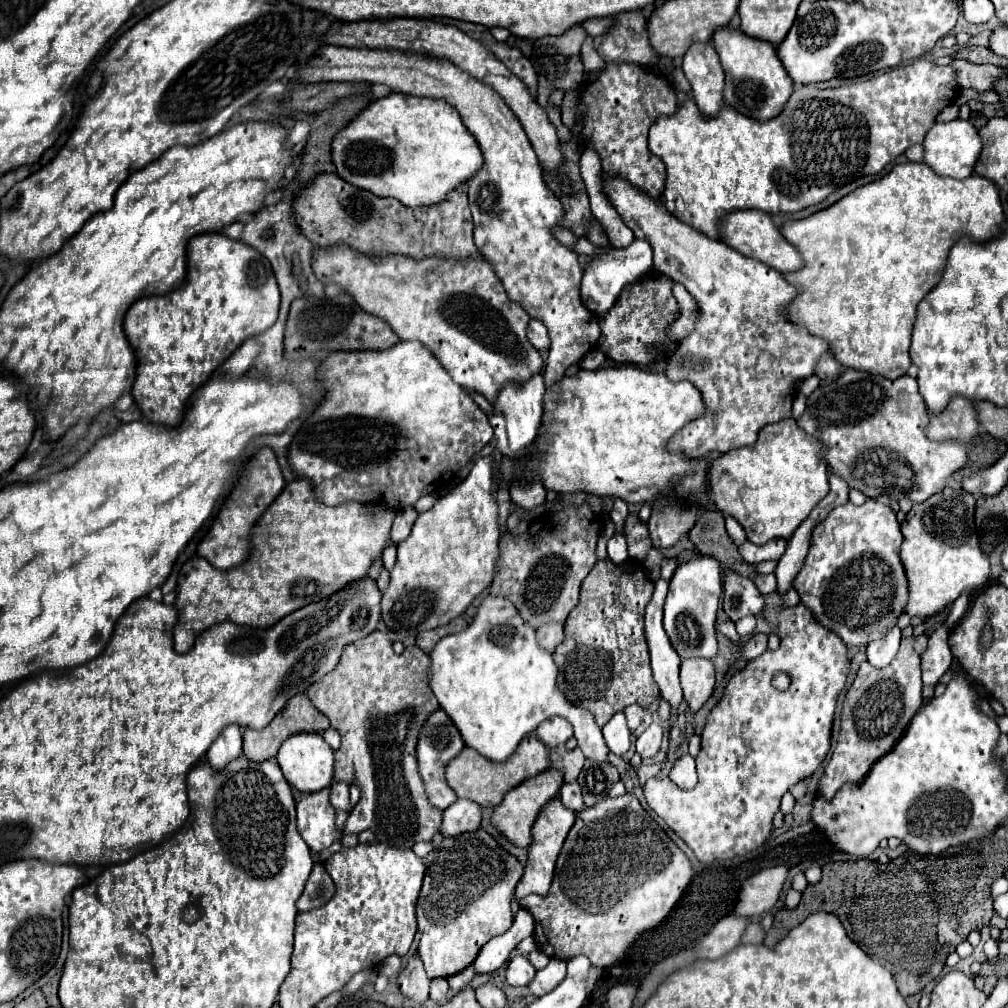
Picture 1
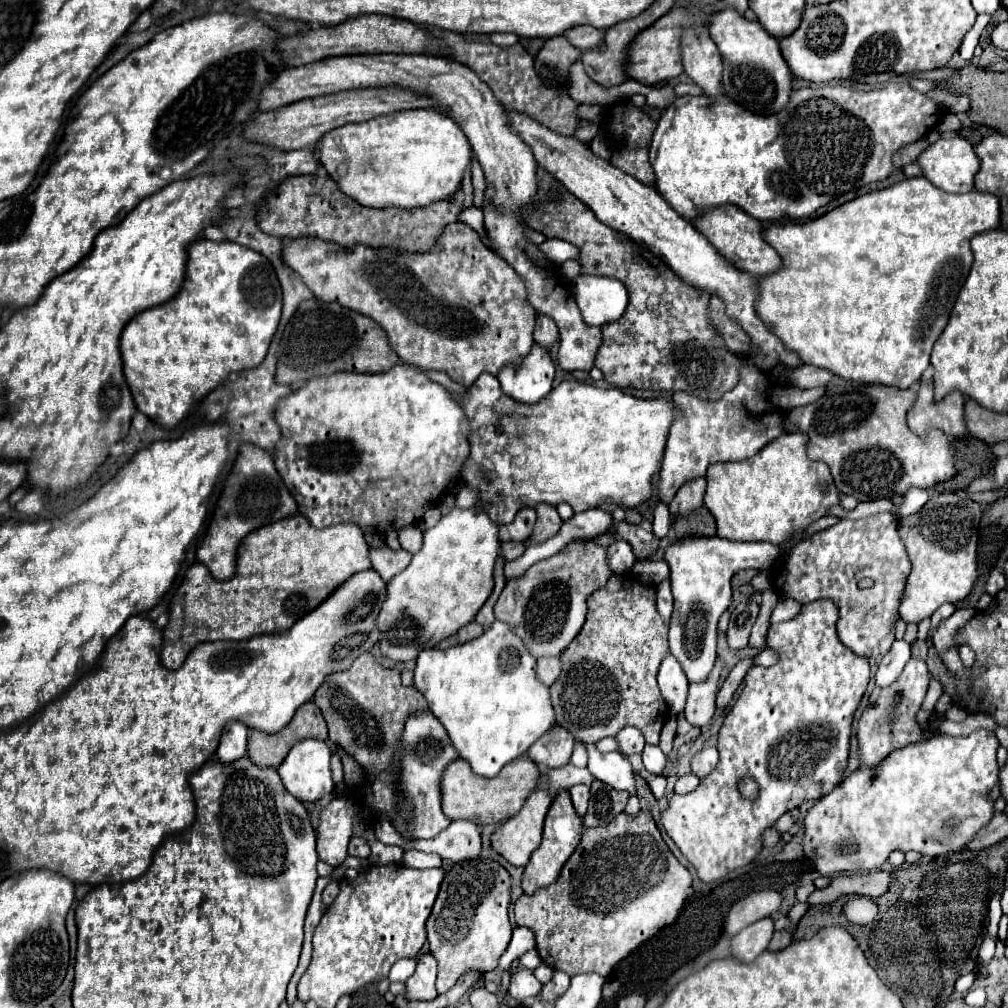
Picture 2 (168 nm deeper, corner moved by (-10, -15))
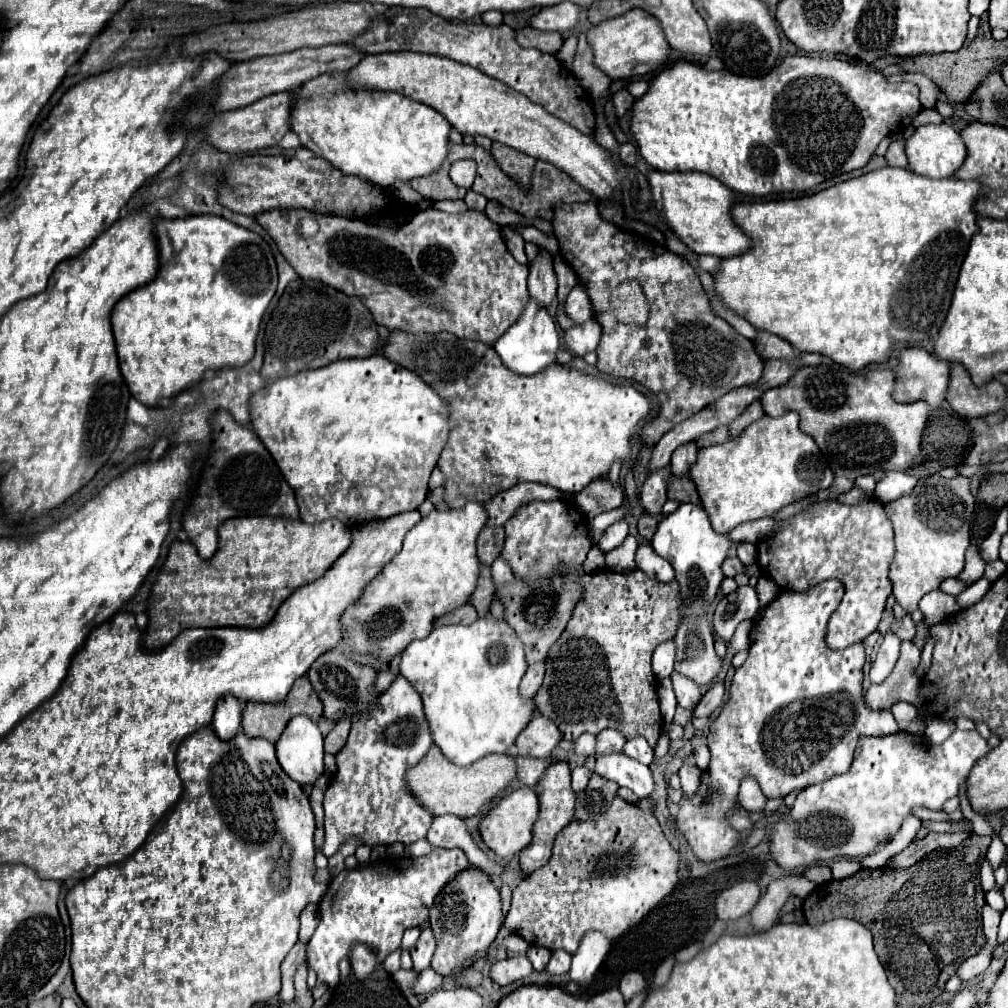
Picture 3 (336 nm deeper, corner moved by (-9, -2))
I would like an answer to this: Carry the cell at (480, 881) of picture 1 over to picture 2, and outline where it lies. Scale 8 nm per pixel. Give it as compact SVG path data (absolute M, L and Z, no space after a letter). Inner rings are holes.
M469 859L445 869L437 901L427 919L431 955L439 963L437 991L447 993L467 971L493 971L511 941L511 875L493 859Z

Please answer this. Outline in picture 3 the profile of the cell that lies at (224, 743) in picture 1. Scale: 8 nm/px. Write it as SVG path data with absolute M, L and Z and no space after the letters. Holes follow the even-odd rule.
M232 694L218 698L214 718L212 718L212 726L218 734L218 738L222 738L222 740L234 738L234 734L238 734L238 730L240 730L240 718L242 718L242 706L240 706L238 698L234 698Z

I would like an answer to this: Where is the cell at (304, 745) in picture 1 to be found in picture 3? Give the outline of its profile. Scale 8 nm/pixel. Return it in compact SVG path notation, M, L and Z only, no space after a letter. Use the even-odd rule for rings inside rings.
M294 716L276 742L282 770L298 784L314 784L324 772L324 748L318 726L308 716Z

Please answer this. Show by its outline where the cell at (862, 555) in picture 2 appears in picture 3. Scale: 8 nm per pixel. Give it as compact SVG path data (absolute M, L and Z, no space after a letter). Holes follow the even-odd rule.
M872 498L856 506L836 500L814 502L780 522L780 530L762 544L776 544L766 552L770 556L766 572L780 590L808 590L828 578L838 578L844 584L844 598L828 622L828 648L848 648L878 628L886 598L892 594L888 566L894 556L892 522L886 518L878 500Z

